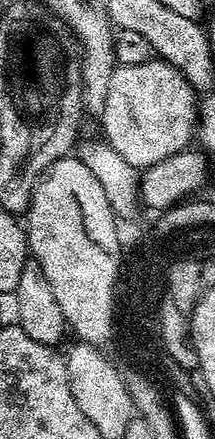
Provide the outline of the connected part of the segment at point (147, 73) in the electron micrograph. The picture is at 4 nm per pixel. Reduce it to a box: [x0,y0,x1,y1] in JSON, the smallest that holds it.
[101,60,197,168]

